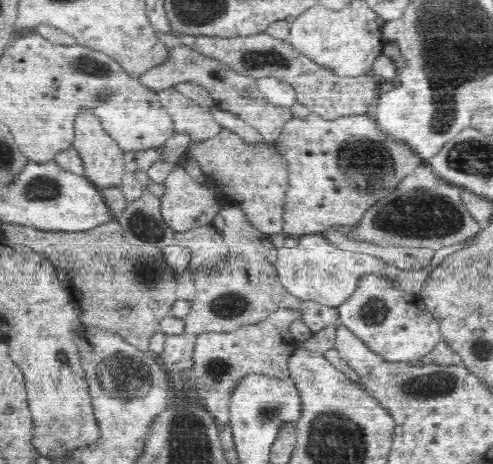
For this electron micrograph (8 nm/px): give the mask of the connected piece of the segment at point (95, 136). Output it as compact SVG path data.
M84 110L75 118L74 130L72 147L78 151L82 159L83 168L85 168L84 177L99 190L118 187L127 173L124 166L124 151L112 137L107 135L99 118Z

